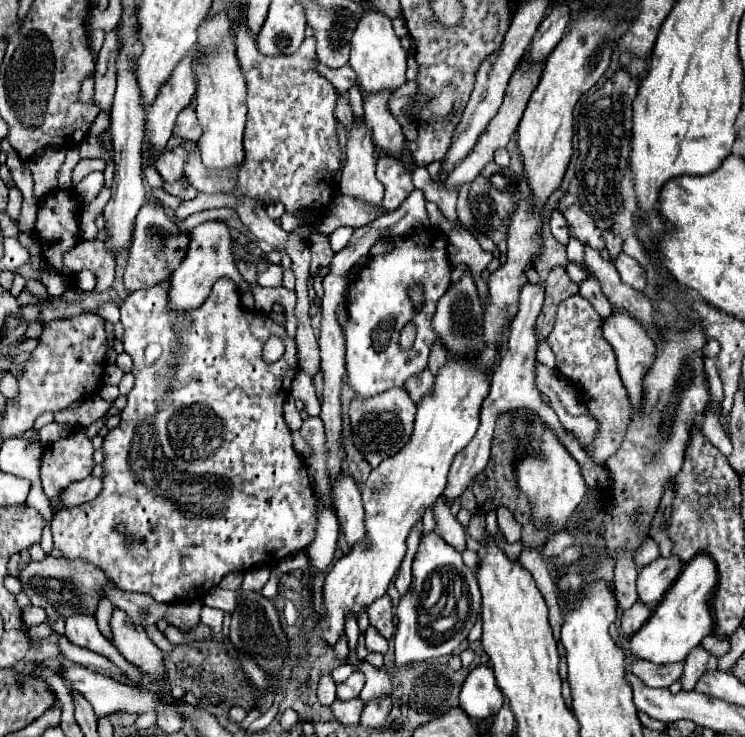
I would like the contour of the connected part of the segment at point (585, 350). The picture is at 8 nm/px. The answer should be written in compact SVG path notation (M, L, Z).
M580 294L566 299L558 307L556 325L548 337L548 345L558 361L558 371L580 387L582 397L586 399L586 407L590 407L590 413L600 423L600 433L594 445L588 449L588 455L596 463L604 463L622 443L626 427L632 419L632 407L616 369L614 351L602 337L602 319Z

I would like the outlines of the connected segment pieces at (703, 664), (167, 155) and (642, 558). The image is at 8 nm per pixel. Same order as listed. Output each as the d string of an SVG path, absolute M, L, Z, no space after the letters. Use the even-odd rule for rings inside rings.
M696 647L690 651L690 655L684 661L684 675L682 675L682 691L694 691L698 679L704 673L716 671L718 659L710 653L706 653L702 647Z
M174 147L172 151L162 149L162 153L156 153L156 159L154 159L154 167L162 175L162 179L168 183L184 179L182 177L184 163L186 163L186 149L184 147Z
M648 537L648 541L644 541L636 553L634 553L634 563L636 567L646 567L648 563L652 563L654 559L658 559L660 553L658 553L658 545Z

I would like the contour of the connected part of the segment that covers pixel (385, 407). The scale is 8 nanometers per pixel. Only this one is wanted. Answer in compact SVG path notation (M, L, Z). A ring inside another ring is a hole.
M388 389L368 399L356 397L350 403L348 415L352 423L352 439L372 469L376 469L384 457L396 453L410 439L414 413L416 413L416 403L408 397L404 389Z

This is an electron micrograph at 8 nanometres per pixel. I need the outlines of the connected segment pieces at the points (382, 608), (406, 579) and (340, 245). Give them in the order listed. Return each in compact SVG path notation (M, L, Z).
M388 595L380 597L378 601L374 601L374 605L370 605L368 617L370 617L370 625L376 627L376 631L384 639L390 639L394 635L394 621L392 621L394 615L392 615L392 603Z
M406 551L406 555L404 555L404 561L400 563L400 569L398 569L398 573L396 573L396 589L400 591L400 593L406 593L406 589L408 589L408 585L410 585L410 581L412 581L412 575L410 575L410 567L412 567L412 559L414 557L410 557L410 553Z
M342 227L342 233L338 233L338 229L334 231L334 233L330 233L330 245L332 245L332 251L334 253L338 253L338 251L342 251L346 245L348 245L348 241L350 241L350 237L352 237L354 232L354 228L352 227Z

